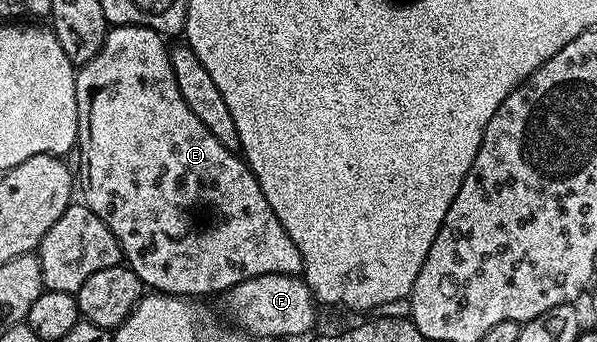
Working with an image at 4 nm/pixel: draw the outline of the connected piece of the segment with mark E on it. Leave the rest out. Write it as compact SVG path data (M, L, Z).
M117 25L109 28L107 35L104 36L102 47L98 51L98 55L94 55L94 59L90 59L86 64L79 66L76 74L76 98L78 99L78 127L80 128L80 140L78 142L78 154L80 153L80 161L84 164L84 197L83 204L94 211L94 215L98 215L98 219L102 219L102 223L106 223L106 227L110 227L110 231L120 241L120 251L123 260L128 268L134 270L138 275L138 279L149 290L158 293L173 293L176 297L186 297L189 299L207 298L207 293L227 294L229 289L233 289L238 283L242 283L251 277L257 277L263 273L291 273L300 275L304 272L304 264L302 263L302 255L298 251L298 247L294 247L294 239L290 239L290 235L286 235L286 231L282 227L282 223L278 223L278 215L274 215L274 211L270 207L270 203L266 203L266 199L262 195L262 191L258 187L258 179L248 167L248 162L243 156L237 155L233 150L222 147L222 143L218 143L218 139L214 139L214 135L210 135L210 131L206 131L202 119L198 119L198 115L194 115L194 111L190 111L190 107L186 107L186 99L182 99L182 91L178 91L178 79L174 79L174 67L170 63L170 49L166 44L165 38L146 27L138 27L137 25Z

